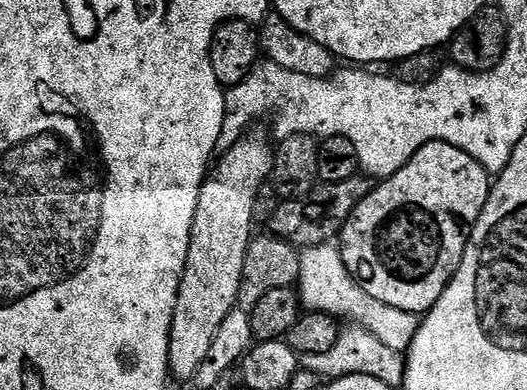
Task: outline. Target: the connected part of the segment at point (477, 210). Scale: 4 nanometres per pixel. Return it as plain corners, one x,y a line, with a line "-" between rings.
433,141
408,159
400,171
379,180
370,194
352,211
340,234
340,250
347,271
360,288
389,306
417,315
430,312
454,278
464,259
466,244
486,206
492,184
491,174
472,155
443,141

